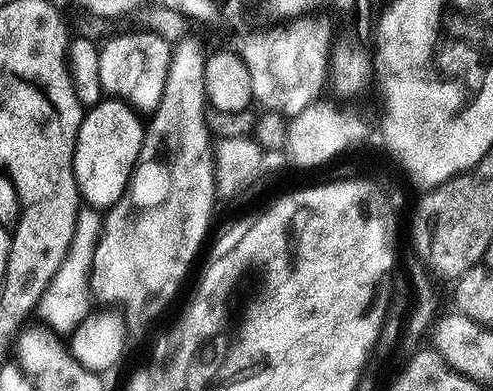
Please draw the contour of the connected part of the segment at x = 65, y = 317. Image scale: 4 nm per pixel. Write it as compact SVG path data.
M80 209L67 255L55 269L55 274L47 285L47 291L41 296L37 307L38 317L43 317L44 319L40 319L60 336L70 335L93 310L91 261L95 245L99 243L99 230L95 228L91 230L91 215L93 214L90 209Z

